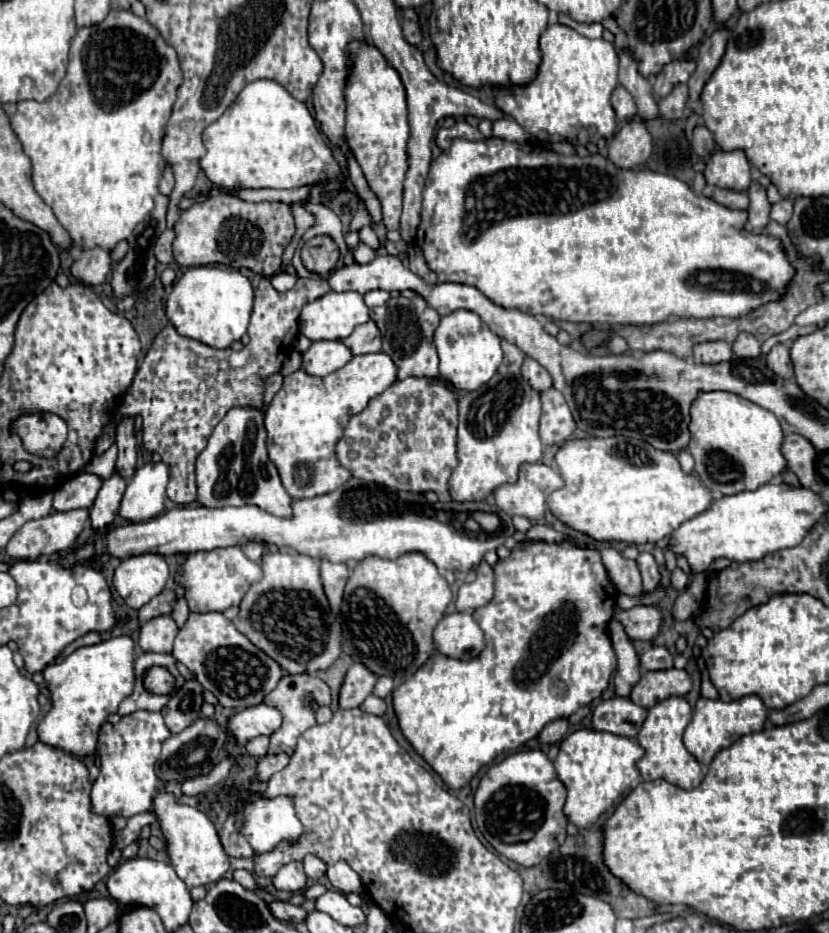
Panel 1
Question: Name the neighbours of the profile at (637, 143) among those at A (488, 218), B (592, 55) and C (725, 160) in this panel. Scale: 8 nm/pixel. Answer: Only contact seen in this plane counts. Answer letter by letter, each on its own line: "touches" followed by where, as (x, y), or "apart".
A: touches (621, 168)
B: touches (615, 132)
C: apart

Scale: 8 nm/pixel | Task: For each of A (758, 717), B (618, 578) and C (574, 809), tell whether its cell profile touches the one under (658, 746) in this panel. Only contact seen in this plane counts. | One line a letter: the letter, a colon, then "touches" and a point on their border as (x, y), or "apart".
A: touches (685, 746)
B: apart
C: touches (639, 758)

